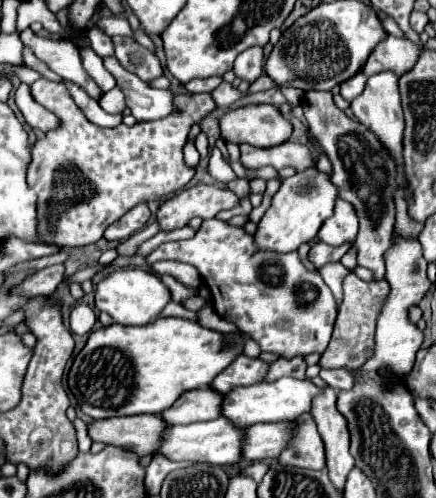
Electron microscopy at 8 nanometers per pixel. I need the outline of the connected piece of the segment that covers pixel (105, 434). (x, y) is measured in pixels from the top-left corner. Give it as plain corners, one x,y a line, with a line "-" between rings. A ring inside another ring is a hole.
160,414
120,416
94,420
88,424
88,436
92,442
112,444
124,450
132,450
138,456
148,456
158,450
160,432
166,428

